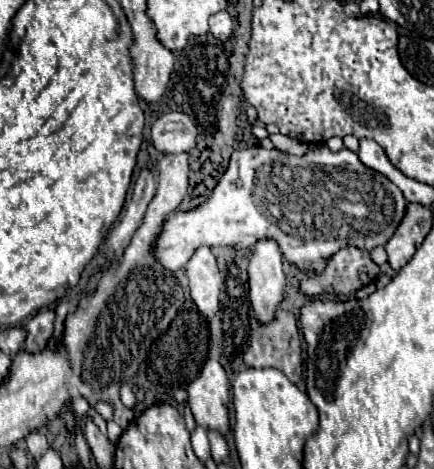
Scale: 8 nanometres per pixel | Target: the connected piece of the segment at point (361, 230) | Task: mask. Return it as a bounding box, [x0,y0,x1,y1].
[153,144,407,276]

